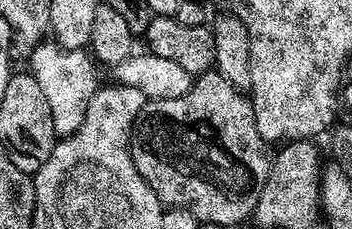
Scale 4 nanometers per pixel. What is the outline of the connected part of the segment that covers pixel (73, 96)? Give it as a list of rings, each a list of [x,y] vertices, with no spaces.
[[[45,38],[31,49],[27,59],[35,82],[39,82],[47,97],[47,106],[51,106],[51,118],[58,137],[64,138],[79,130],[83,118],[87,118],[87,106],[91,106],[91,98],[95,98],[99,87],[98,69],[92,55],[80,48],[64,48],[55,39]]]

